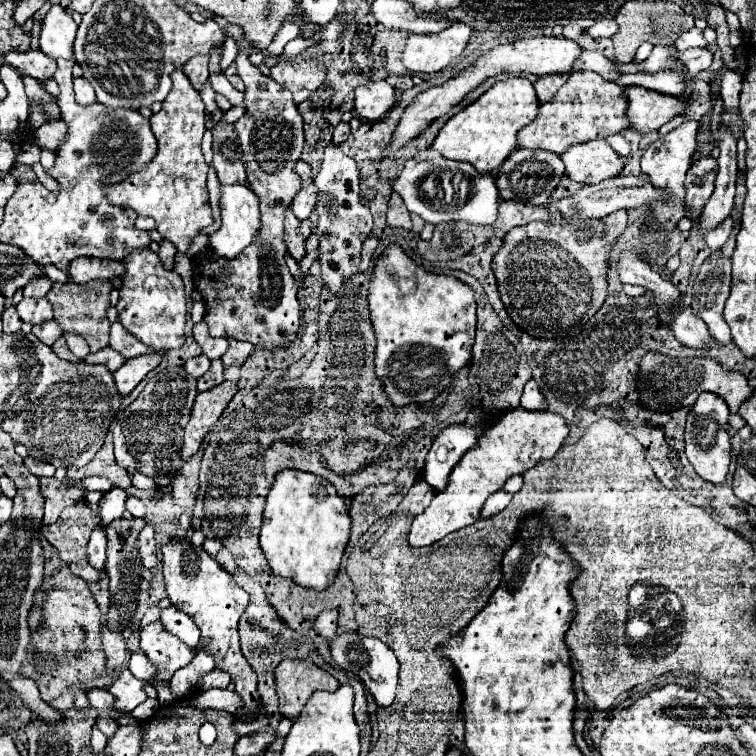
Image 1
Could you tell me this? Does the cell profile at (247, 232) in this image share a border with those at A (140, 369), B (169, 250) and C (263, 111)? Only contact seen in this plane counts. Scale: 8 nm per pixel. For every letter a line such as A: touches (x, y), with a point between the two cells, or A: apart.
A: apart
B: apart
C: touches (255, 235)

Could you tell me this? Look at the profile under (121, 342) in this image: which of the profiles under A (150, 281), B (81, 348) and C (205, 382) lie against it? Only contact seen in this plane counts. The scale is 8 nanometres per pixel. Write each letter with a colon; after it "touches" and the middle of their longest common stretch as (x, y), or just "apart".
A: touches (134, 336)
B: apart
C: apart

